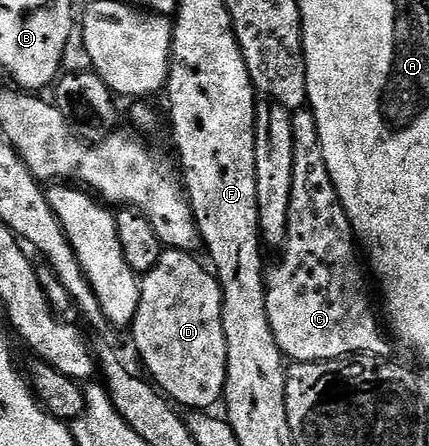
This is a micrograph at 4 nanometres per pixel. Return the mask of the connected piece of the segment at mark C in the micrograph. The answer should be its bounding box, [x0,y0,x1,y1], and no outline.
[265,108,393,363]

